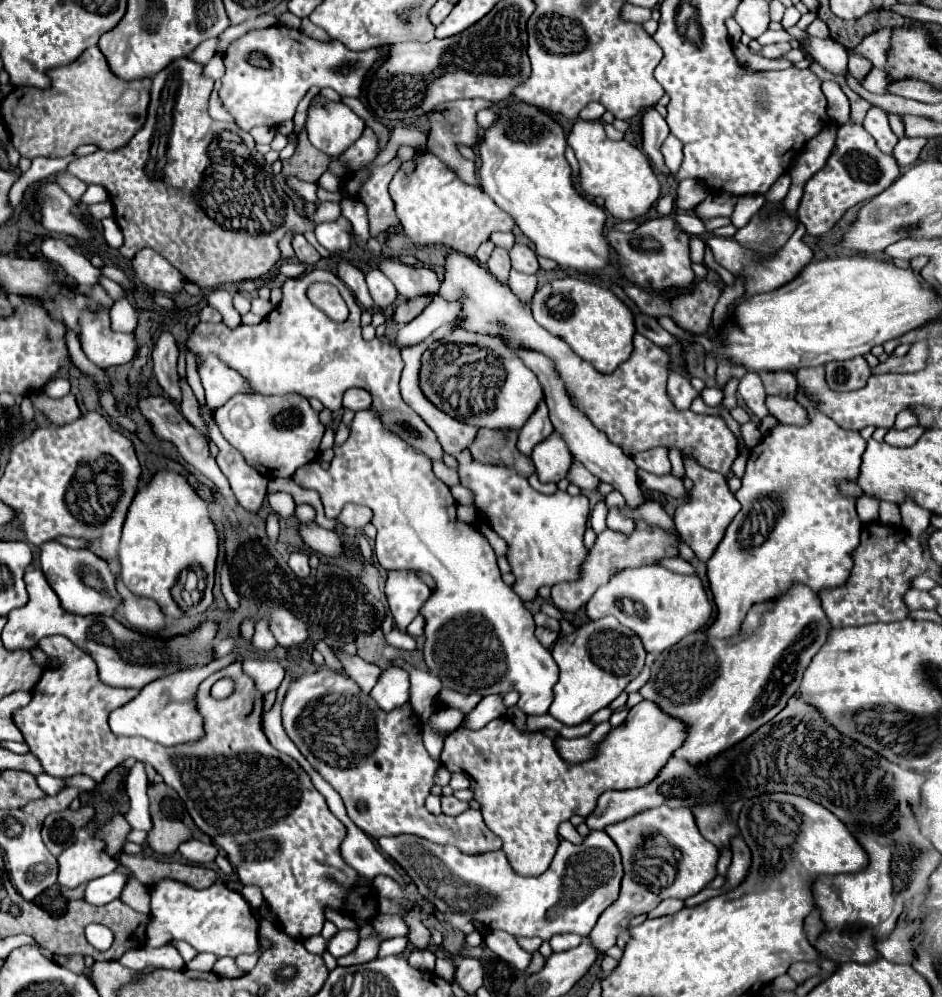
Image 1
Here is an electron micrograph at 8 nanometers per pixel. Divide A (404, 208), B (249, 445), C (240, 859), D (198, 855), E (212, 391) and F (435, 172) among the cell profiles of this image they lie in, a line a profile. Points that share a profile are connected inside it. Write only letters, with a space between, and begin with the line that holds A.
A F
B
C
D
E

